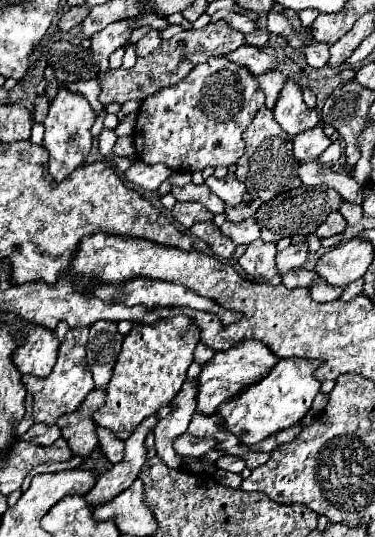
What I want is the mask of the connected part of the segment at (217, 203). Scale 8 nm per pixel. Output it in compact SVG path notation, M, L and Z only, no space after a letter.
M189 183L185 187L173 187L171 193L177 201L197 201L197 203L205 205L211 213L223 213L225 211L225 203L221 199L217 199L213 193L209 193L209 189L205 185Z

